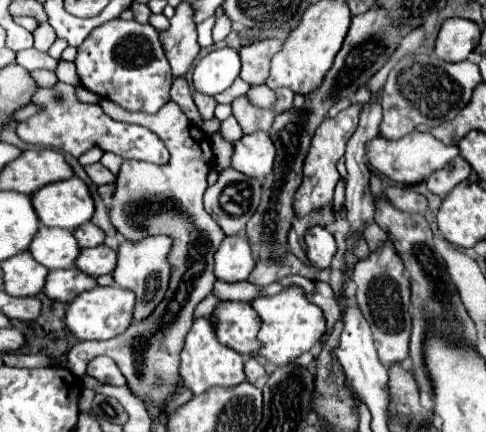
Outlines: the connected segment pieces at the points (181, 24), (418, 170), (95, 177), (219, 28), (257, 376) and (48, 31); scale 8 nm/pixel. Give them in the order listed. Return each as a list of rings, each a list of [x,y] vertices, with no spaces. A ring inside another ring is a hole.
[[[182,2],[176,8],[176,14],[170,20],[170,28],[166,32],[160,32],[160,42],[172,66],[172,76],[184,76],[200,52],[190,4]]]
[[[412,132],[398,140],[384,140],[382,136],[376,136],[366,144],[366,156],[368,156],[368,164],[380,174],[388,176],[390,180],[398,184],[418,184],[418,182],[424,182],[428,174],[432,174],[434,170],[440,170],[444,164],[456,158],[458,146],[446,146],[440,140],[436,140],[432,134]]]
[[[100,162],[90,164],[90,166],[86,166],[84,170],[86,170],[86,174],[90,176],[90,180],[92,180],[96,186],[104,186],[104,184],[114,184],[114,182],[116,182],[116,176],[114,176],[108,168],[104,168]]]
[[[224,14],[224,16],[220,16],[220,18],[216,20],[216,24],[214,24],[214,28],[212,28],[212,38],[214,38],[214,42],[220,42],[220,40],[224,40],[228,34],[230,34],[230,18]]]
[[[246,358],[246,364],[244,364],[244,368],[246,368],[246,380],[264,380],[268,374],[266,374],[266,368],[260,364],[260,362],[256,362],[256,358]]]
[[[46,22],[46,24],[40,24],[36,30],[34,30],[34,48],[40,50],[40,52],[48,52],[52,42],[56,40],[56,32],[52,30],[52,26]]]

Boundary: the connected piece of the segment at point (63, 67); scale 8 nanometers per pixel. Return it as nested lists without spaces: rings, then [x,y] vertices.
[[[60,58],[60,60],[58,60],[58,66],[56,66],[56,76],[58,76],[60,82],[72,84],[72,86],[80,86],[80,80],[78,80],[74,62],[66,62],[66,60]]]

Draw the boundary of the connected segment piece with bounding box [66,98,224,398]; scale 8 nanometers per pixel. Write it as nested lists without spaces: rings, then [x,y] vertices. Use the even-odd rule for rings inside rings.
[[[100,100],[100,106],[104,108],[104,112],[120,122],[132,122],[132,124],[140,124],[146,126],[148,130],[152,130],[154,134],[158,134],[162,138],[162,142],[166,144],[168,152],[170,152],[170,160],[164,166],[154,166],[154,164],[146,164],[146,162],[124,162],[120,172],[118,172],[118,182],[116,182],[116,190],[112,196],[112,204],[110,204],[110,222],[112,226],[120,232],[128,242],[138,242],[146,236],[158,236],[164,234],[168,238],[172,238],[172,250],[168,254],[168,264],[172,268],[170,274],[170,286],[168,286],[168,294],[164,296],[164,300],[160,302],[160,306],[142,322],[130,324],[124,334],[110,338],[110,340],[90,340],[90,342],[78,342],[76,346],[70,348],[68,352],[68,364],[66,368],[72,370],[72,374],[76,374],[76,378],[82,378],[86,372],[86,364],[90,358],[96,356],[108,356],[112,358],[120,372],[126,376],[128,386],[132,388],[134,394],[138,396],[148,396],[152,394],[152,398],[168,398],[168,394],[172,394],[172,386],[176,386],[180,382],[178,378],[178,364],[180,364],[180,350],[184,346],[184,338],[188,334],[188,330],[192,328],[194,322],[194,308],[196,304],[208,296],[212,292],[212,286],[216,282],[214,276],[214,254],[220,246],[220,242],[224,240],[224,232],[220,230],[220,226],[210,218],[210,214],[206,214],[204,206],[202,206],[202,194],[206,190],[206,174],[210,172],[212,166],[212,146],[208,136],[198,130],[194,124],[188,122],[188,118],[184,116],[184,112],[170,100],[168,104],[164,104],[154,116],[150,114],[140,114],[140,112],[128,112],[120,106],[116,106],[110,100]]]

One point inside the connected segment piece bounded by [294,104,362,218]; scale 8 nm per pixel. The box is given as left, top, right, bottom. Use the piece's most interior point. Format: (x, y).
(320, 175)

